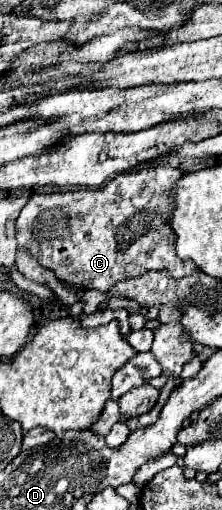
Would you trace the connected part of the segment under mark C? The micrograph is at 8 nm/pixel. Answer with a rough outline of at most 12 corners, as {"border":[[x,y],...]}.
{"border":[[171,165],[35,193],[19,247],[107,293],[195,273],[167,229]]}

